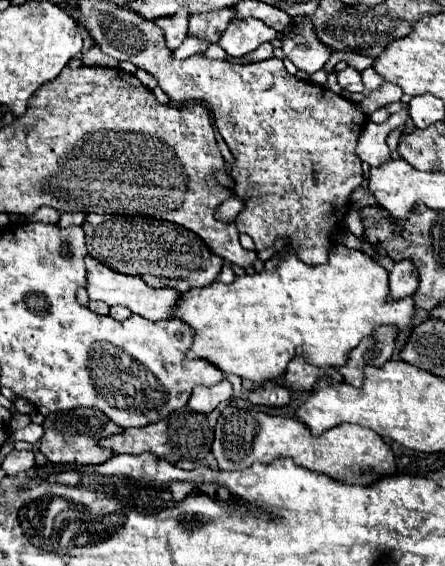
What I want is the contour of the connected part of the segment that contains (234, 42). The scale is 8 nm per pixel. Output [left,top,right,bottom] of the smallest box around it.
[219,18,277,58]

